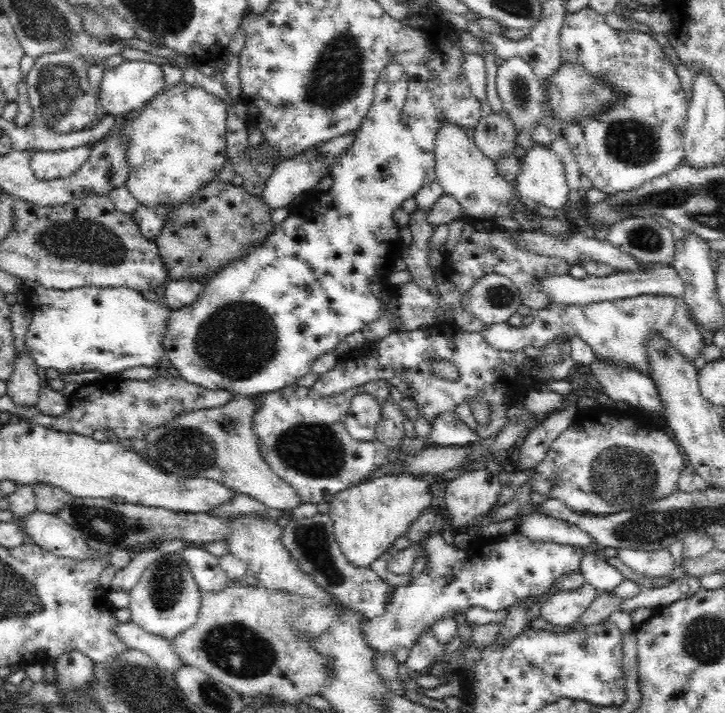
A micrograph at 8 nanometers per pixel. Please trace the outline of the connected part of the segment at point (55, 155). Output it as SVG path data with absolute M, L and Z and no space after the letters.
M90 146L60 152L37 150L32 155L30 169L36 178L42 180L64 179L74 174L90 154Z

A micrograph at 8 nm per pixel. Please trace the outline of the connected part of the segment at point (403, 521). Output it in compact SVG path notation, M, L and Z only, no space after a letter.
M383 474L337 492L327 513L334 528L334 543L348 563L358 569L371 568L398 538L409 532L418 516L430 508L430 502L430 486L407 474Z

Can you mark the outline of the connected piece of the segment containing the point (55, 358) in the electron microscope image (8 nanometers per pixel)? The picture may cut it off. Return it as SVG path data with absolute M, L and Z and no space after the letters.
M22 280L26 298L34 296L38 313L32 315L32 324L25 336L25 346L34 362L42 368L54 368L60 373L88 371L114 375L130 366L158 367L158 361L165 354L164 336L170 309L165 305L147 300L141 293L123 285L120 288L98 288L96 286L73 288L67 291L44 288L32 280Z

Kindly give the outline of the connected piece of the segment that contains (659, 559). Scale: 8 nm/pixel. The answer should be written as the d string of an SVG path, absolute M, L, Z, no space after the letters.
M669 547L650 552L649 550L620 549L620 560L634 572L649 578L668 576L674 568L674 558Z

